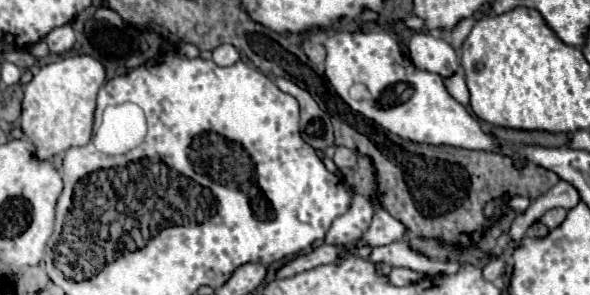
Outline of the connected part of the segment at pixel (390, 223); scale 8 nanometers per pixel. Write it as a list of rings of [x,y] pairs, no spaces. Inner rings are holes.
[[[378,209],[374,213],[372,225],[368,227],[368,231],[360,237],[358,243],[354,243],[352,247],[382,247],[382,245],[390,245],[394,241],[402,241],[406,237],[408,229],[406,225],[402,225],[398,219],[390,217],[386,209]]]

